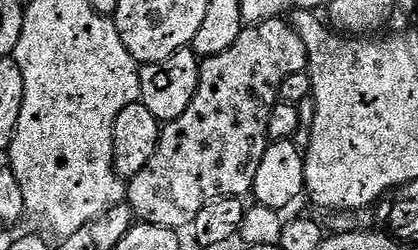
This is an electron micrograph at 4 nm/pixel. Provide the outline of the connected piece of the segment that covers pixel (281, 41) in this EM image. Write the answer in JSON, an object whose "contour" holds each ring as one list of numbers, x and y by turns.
{"contour":[[284,19,263,21,260,25,246,27,242,31,242,35,238,35,238,43,234,43,234,47,230,47,230,51,224,51,222,55,218,55,217,57,203,58,200,63,198,91,194,95,190,107,182,113,178,120,169,121,163,126,160,134,160,143,157,145,156,153,150,159,150,163,146,163,146,167,142,167,142,171,135,173,127,182,126,205,127,208,132,208,132,213,136,216,135,220,145,225,184,231,196,222,198,215,206,206,212,205,216,201,231,201,233,199,247,198,252,192,254,175,258,175,258,163,262,163,262,157,266,155,270,144,268,128,270,127,270,119,272,118,274,107,280,101,279,89,282,87,282,83,290,78,290,75,298,75,299,73,305,72,307,68,308,52,306,51,306,47,302,43,302,39,298,39,298,35,293,31,292,26]]}

